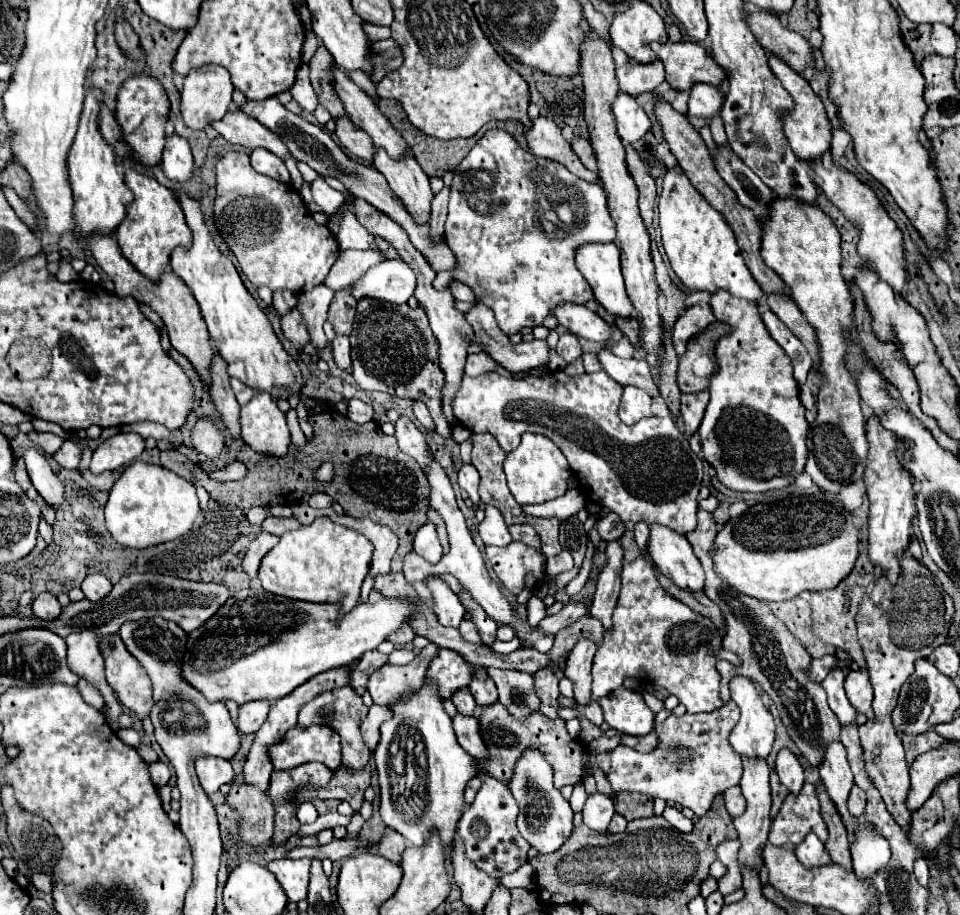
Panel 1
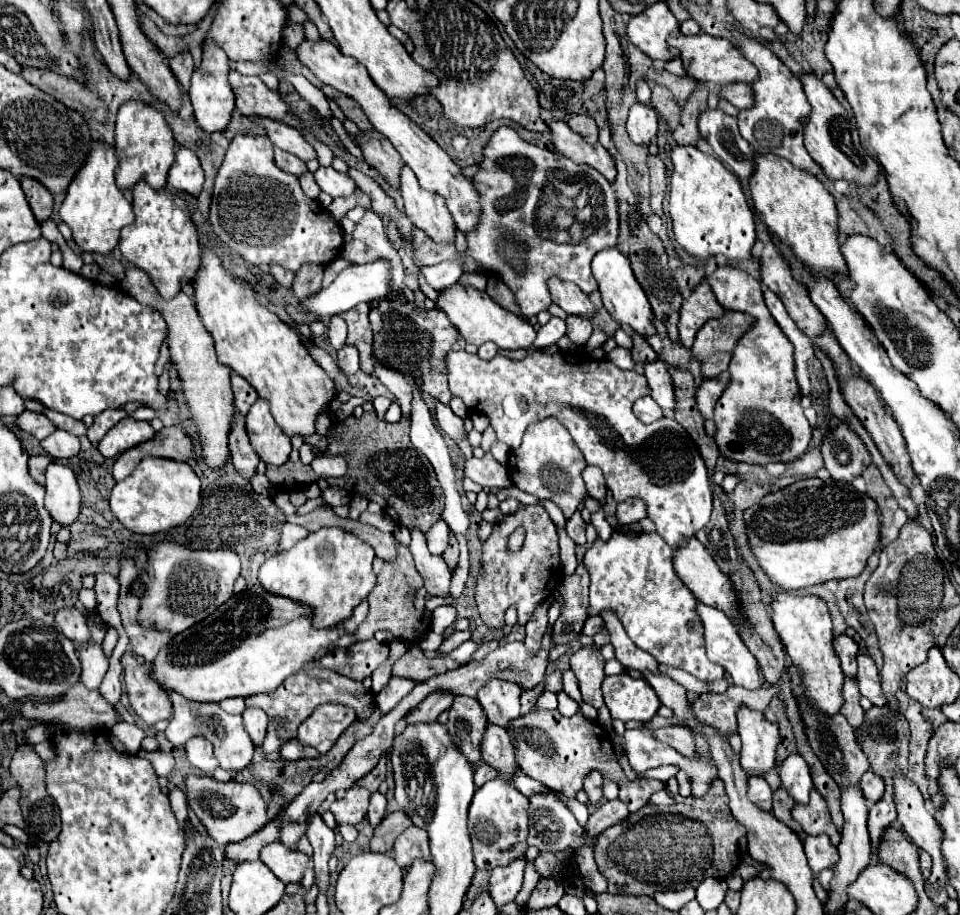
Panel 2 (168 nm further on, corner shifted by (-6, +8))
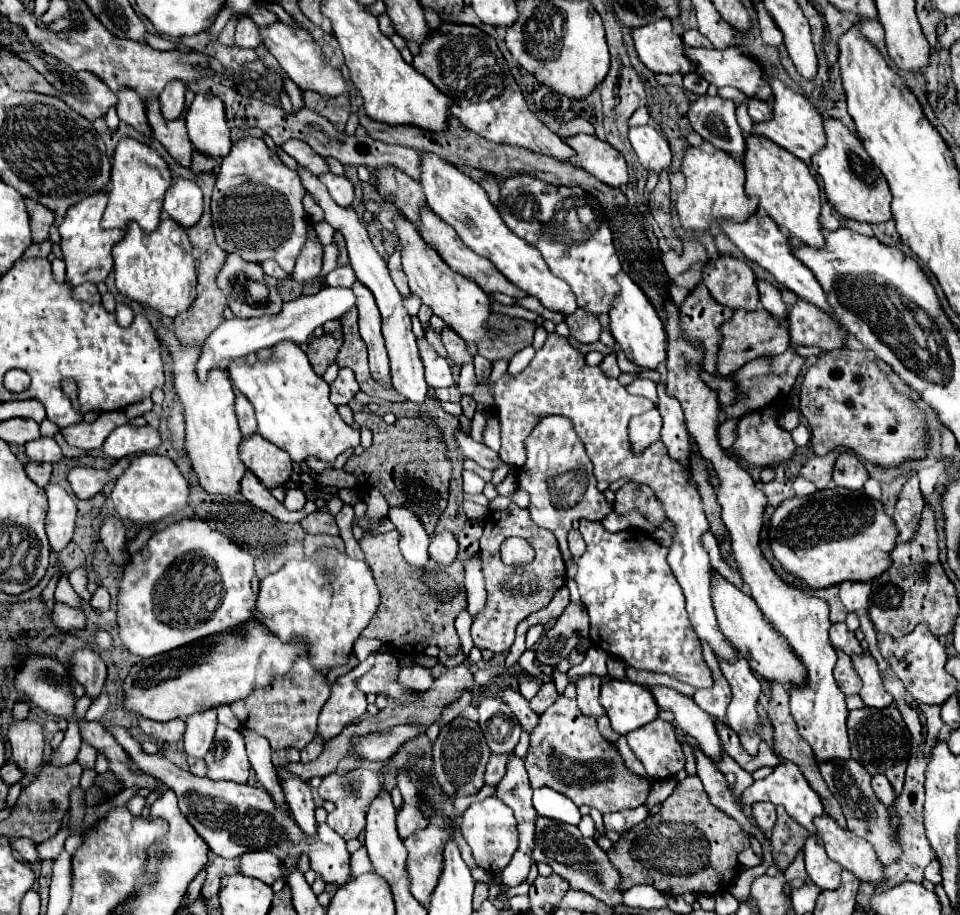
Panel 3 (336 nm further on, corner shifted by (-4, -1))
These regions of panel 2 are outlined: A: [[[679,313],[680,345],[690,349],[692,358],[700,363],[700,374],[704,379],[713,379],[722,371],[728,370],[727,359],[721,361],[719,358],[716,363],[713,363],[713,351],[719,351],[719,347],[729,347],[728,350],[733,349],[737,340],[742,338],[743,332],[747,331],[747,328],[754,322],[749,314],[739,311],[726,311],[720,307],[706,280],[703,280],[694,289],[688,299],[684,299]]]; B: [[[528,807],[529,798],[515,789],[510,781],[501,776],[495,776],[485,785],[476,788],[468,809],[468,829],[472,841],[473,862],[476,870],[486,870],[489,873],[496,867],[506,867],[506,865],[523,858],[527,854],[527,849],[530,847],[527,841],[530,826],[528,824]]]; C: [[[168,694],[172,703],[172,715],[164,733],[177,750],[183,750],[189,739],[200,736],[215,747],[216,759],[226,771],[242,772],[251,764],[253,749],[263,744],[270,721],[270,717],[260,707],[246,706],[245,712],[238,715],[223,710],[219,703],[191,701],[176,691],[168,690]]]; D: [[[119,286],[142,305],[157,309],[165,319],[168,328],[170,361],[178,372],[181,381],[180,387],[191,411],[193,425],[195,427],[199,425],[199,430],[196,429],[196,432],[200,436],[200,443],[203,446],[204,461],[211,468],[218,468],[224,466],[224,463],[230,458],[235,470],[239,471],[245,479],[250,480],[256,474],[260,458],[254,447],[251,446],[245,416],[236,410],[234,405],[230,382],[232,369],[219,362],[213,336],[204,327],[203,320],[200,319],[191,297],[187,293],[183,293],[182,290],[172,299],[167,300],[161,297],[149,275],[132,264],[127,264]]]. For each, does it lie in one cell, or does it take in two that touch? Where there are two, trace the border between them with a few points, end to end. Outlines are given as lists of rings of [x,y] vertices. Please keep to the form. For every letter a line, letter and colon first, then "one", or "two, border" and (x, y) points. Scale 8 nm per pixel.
A: two, border (725, 310), (720, 316), (711, 318), (696, 333), (690, 348)
B: one
C: two, border (242, 715), (242, 725), (254, 746)
D: two, border (236, 410), (227, 436), (230, 457)

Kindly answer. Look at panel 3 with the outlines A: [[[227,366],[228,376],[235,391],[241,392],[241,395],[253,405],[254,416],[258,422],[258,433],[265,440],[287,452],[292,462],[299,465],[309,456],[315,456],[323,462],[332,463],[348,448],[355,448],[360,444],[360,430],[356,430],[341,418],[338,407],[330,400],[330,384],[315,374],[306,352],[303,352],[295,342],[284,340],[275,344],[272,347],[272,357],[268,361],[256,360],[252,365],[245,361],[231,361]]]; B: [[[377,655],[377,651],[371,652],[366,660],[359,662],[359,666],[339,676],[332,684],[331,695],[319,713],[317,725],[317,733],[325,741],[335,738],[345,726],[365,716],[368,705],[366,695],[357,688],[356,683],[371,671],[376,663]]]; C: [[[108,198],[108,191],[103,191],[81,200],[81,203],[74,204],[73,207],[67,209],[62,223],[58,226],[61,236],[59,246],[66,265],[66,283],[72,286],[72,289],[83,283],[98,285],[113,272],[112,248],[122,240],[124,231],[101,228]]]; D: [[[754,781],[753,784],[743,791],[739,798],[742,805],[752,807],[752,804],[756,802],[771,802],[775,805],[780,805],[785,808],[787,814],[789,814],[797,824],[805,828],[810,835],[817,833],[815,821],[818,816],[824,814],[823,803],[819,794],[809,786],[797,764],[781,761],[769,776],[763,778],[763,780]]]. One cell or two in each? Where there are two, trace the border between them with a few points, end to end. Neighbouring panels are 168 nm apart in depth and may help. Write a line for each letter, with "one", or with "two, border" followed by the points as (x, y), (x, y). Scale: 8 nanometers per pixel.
A: one
B: one
C: one
D: one

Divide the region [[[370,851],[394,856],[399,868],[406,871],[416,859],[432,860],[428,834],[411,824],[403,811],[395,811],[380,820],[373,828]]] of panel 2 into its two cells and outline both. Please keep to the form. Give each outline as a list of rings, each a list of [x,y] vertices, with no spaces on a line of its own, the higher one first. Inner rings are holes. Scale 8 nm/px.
[[[398,810],[384,816],[379,825],[373,828],[373,837],[369,841],[370,851],[391,854],[395,840],[407,830],[407,826],[411,826],[411,820],[403,811]]]
[[[416,825],[407,826],[395,840],[391,855],[405,871],[416,859],[432,860],[427,832]]]

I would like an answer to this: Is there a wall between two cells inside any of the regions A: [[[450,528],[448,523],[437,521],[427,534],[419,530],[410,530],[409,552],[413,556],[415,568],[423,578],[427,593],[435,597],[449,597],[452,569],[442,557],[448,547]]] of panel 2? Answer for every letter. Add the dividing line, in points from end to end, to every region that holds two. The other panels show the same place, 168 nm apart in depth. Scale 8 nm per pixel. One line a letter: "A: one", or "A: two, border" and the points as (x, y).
A: two, border (425, 534), (424, 537), (428, 550), (434, 554), (441, 555)

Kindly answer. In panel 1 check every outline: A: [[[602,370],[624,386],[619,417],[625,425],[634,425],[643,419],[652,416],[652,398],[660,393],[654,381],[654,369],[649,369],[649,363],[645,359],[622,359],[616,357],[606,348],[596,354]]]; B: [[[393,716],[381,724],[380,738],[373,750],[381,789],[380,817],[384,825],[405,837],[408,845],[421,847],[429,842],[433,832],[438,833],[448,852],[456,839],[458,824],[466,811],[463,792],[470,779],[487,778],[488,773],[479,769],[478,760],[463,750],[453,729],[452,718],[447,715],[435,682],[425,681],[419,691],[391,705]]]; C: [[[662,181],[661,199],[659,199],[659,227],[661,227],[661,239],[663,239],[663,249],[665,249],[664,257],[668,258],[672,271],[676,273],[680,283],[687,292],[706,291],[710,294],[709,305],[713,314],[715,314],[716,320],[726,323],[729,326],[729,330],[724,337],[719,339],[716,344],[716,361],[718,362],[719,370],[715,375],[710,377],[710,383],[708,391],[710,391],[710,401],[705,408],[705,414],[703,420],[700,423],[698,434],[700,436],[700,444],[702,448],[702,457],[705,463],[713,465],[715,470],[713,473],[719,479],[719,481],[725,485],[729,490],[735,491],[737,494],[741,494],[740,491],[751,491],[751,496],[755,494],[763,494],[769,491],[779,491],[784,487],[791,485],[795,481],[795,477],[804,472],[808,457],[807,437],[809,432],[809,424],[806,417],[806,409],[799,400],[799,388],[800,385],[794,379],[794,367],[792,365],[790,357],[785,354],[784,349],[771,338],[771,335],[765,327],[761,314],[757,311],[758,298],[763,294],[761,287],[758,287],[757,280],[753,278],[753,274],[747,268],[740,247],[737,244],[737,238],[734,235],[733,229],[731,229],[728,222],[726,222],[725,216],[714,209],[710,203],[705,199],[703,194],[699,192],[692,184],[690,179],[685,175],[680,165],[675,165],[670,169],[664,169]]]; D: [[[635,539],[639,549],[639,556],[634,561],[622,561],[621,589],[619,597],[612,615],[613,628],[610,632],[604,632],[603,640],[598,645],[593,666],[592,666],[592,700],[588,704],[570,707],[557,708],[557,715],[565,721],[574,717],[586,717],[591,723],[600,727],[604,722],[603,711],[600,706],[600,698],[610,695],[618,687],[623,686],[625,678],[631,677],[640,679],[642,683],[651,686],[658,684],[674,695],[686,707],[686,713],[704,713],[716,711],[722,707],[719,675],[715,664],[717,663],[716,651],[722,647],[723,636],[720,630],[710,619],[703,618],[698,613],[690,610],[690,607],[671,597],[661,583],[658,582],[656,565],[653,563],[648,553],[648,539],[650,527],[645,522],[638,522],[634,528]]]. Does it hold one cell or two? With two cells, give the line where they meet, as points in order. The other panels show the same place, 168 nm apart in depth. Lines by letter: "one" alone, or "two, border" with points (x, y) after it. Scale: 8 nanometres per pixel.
A: two, border (624, 386), (633, 385), (642, 388), (651, 398)
B: one
C: two, border (710, 294), (718, 289), (724, 289), (734, 296), (746, 298), (754, 303)
D: one

